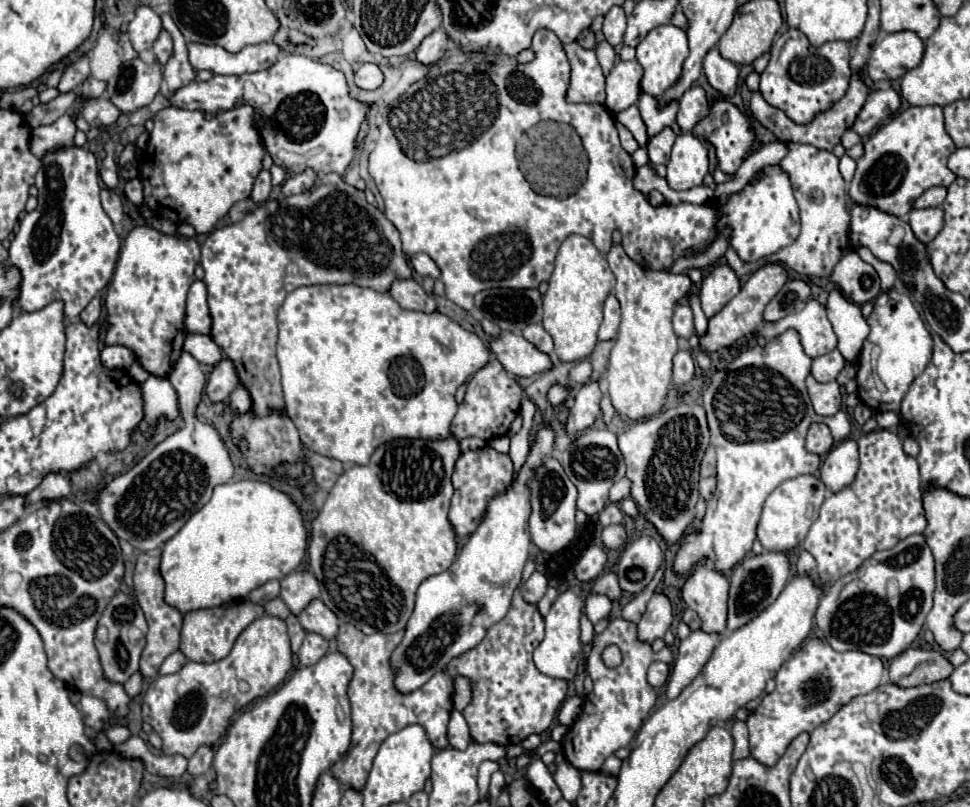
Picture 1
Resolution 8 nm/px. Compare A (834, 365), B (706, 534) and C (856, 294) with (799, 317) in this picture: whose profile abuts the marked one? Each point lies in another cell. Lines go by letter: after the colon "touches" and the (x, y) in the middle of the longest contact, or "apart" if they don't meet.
A: touches (824, 353)
B: touches (798, 340)
C: apart

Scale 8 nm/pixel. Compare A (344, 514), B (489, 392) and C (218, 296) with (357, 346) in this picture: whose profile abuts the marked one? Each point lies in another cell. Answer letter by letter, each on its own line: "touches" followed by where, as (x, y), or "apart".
A: touches (396, 439)
B: touches (452, 419)
C: touches (278, 327)

